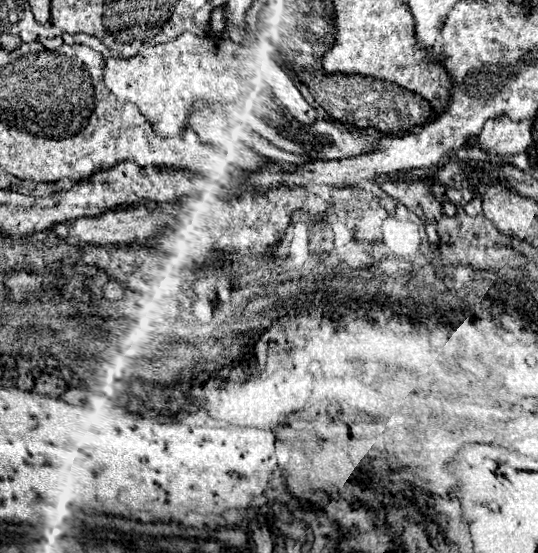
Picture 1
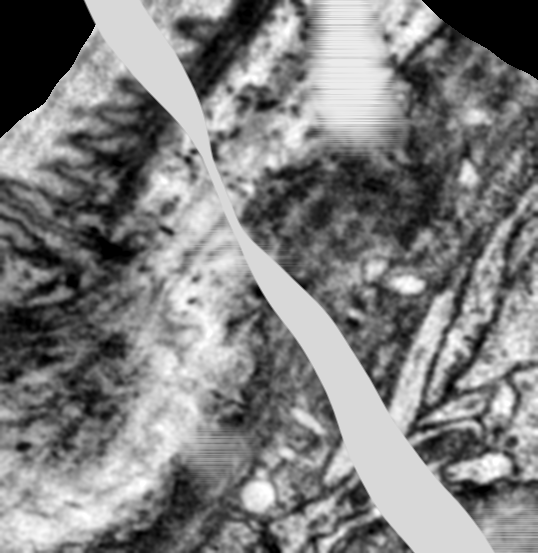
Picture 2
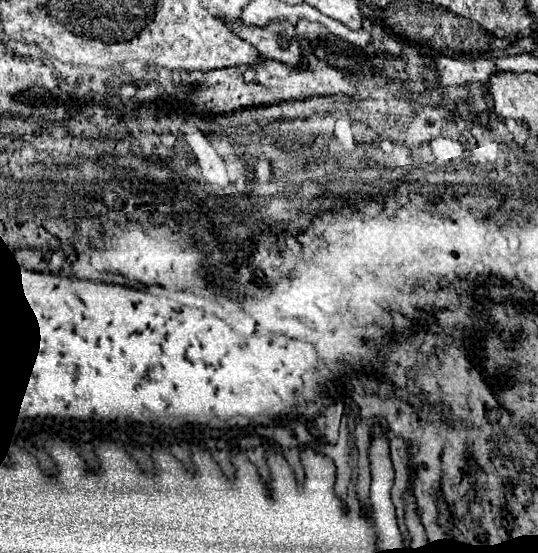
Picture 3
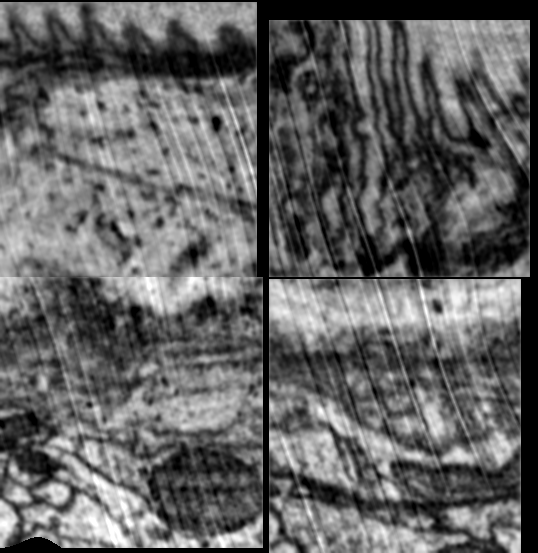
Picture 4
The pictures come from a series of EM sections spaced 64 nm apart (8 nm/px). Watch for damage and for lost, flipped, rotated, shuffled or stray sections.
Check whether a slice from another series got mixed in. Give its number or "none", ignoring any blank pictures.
none

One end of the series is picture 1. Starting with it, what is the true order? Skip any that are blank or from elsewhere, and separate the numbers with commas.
1, 2, 3, 4

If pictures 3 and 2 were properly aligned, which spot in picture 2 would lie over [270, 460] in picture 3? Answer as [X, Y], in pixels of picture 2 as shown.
[112, 155]

